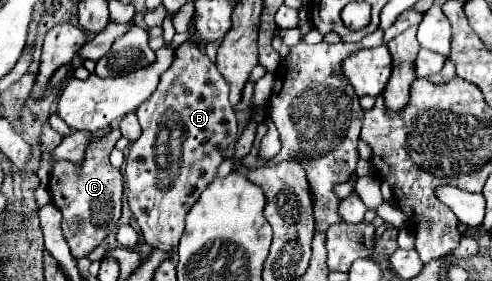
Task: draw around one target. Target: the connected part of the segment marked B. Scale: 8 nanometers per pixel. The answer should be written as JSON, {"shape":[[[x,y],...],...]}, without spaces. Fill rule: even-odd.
{"shape":[[[189,37],[177,47],[173,65],[161,75],[151,99],[137,109],[143,133],[129,147],[125,195],[143,241],[153,249],[171,251],[177,247],[185,215],[213,181],[217,165],[237,139],[237,119],[227,97],[227,81],[195,43],[195,37]],[[173,147],[177,147],[177,153],[173,153]]]}

